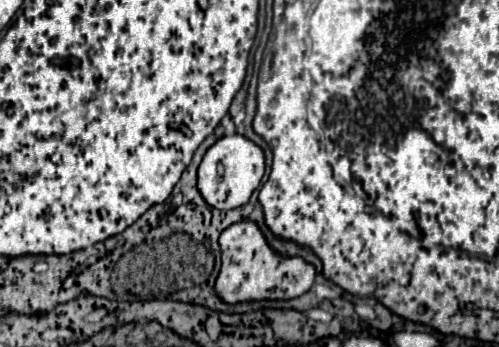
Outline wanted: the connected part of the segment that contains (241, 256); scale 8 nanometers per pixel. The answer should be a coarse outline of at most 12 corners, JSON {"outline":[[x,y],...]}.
{"outline":[[254,220],[220,234],[228,304],[296,298],[316,268],[274,252]]}

